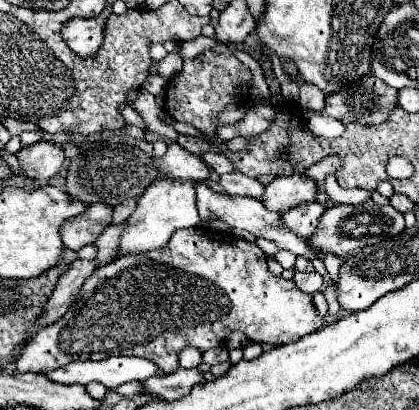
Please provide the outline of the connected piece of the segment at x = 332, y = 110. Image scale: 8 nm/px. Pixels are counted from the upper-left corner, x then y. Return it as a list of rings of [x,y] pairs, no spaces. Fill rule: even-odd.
[[[364,76],[360,82],[346,86],[342,92],[328,96],[322,114],[340,120],[342,124],[380,124],[390,114],[396,102],[398,90],[380,82],[374,76]]]

